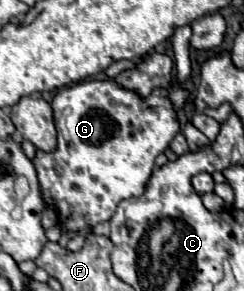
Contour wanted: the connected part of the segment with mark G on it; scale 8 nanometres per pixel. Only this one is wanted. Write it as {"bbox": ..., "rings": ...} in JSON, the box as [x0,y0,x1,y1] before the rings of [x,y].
{"bbox":[33,79,179,233],"rings":[[[89,79],[61,89],[51,105],[57,127],[57,149],[53,153],[37,151],[37,159],[33,163],[39,175],[43,201],[53,203],[59,209],[63,233],[77,232],[87,225],[109,221],[119,201],[141,197],[151,177],[155,157],[163,153],[173,135],[179,133],[177,113],[169,99],[169,89],[165,87],[155,89],[145,99],[139,93],[117,85],[113,79]]]}

